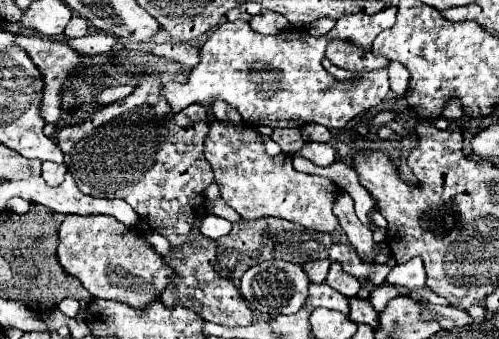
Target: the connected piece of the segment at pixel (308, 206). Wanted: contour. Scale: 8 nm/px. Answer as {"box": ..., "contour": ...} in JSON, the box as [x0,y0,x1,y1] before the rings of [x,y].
{"box":[204,119,340,233],"contour":[[[214,119],[204,139],[204,157],[212,165],[216,183],[220,187],[220,197],[240,217],[278,217],[320,233],[332,233],[338,227],[332,205],[340,189],[326,177],[298,173],[292,167],[290,157],[284,153],[270,157],[254,127],[236,127],[232,123]]]}

